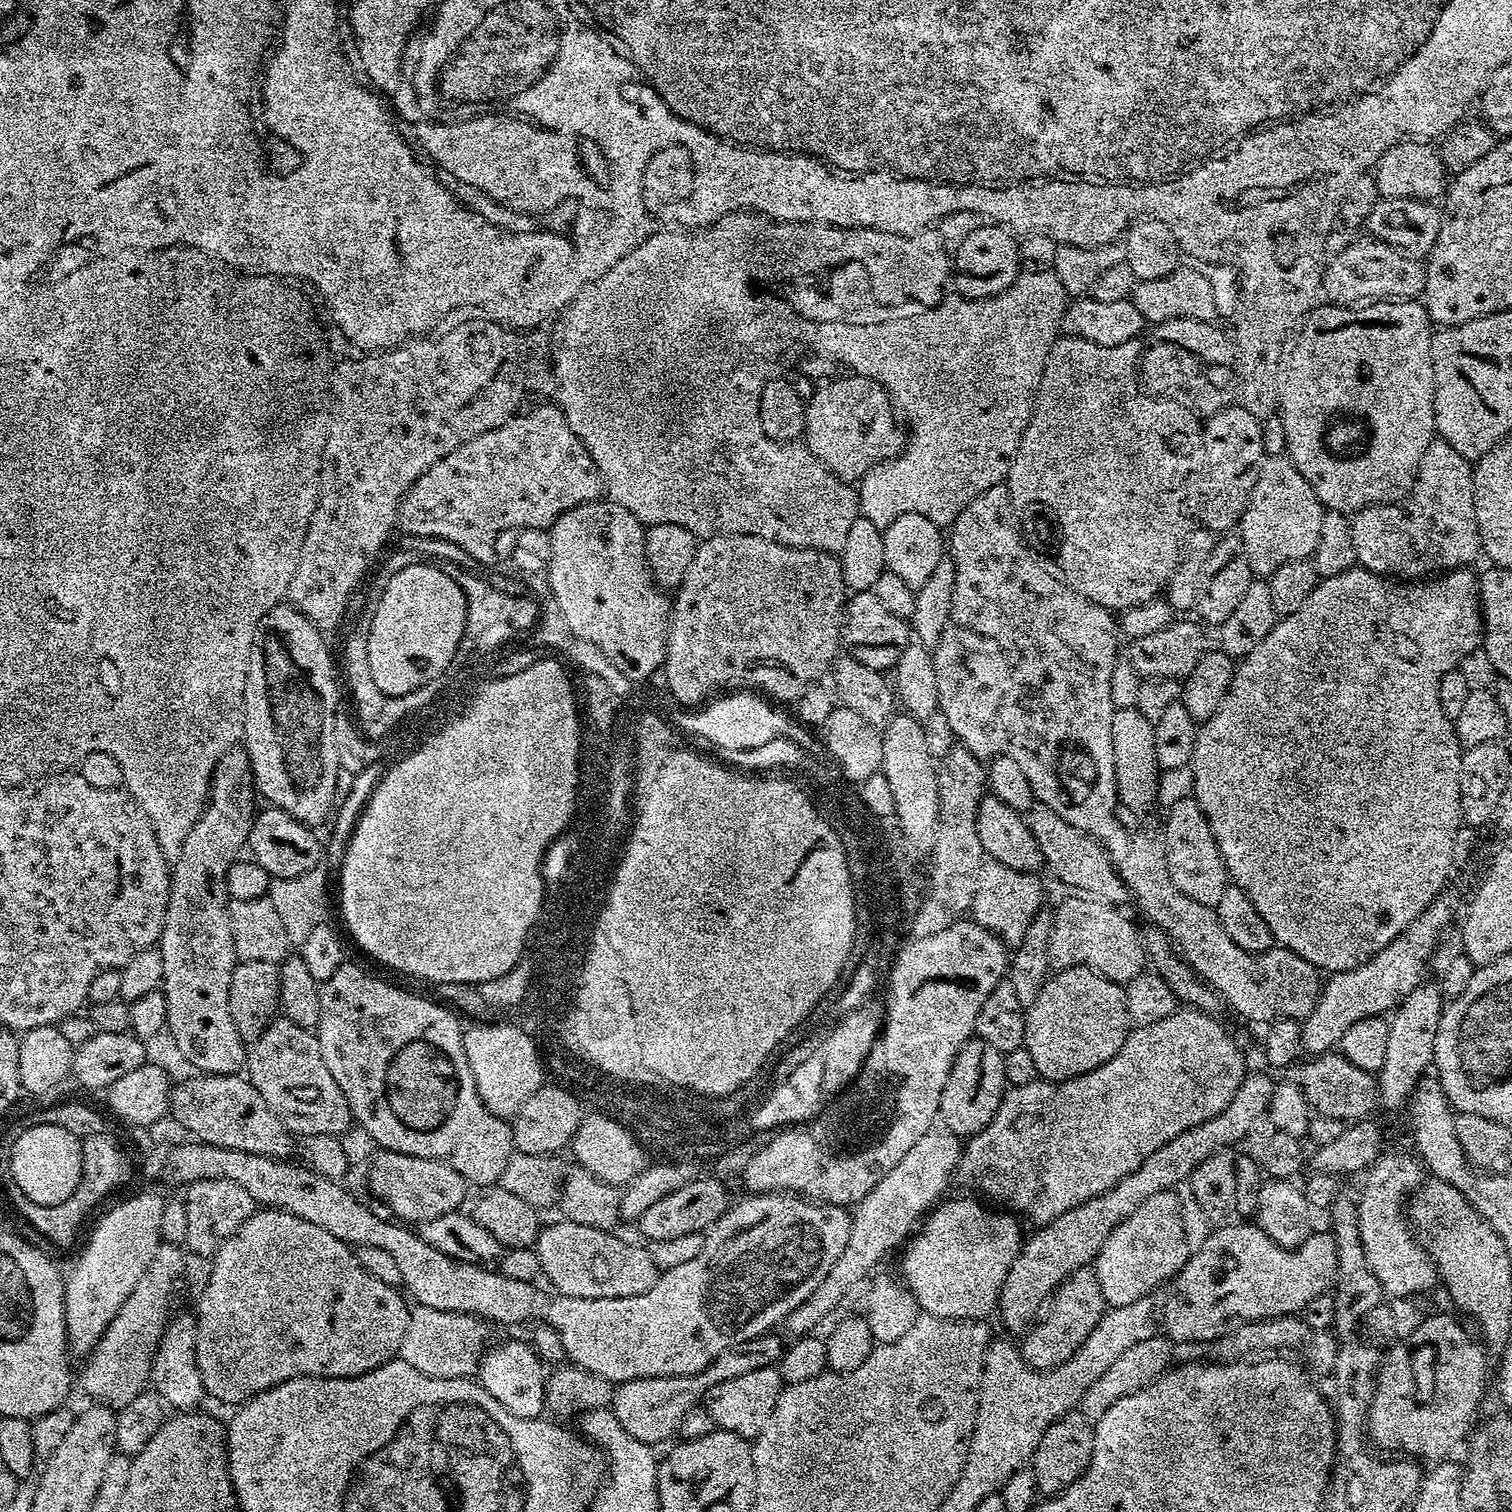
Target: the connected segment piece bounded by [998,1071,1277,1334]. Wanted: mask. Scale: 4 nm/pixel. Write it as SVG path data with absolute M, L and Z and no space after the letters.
M1249 1071L1226 1110L1198 1126L1186 1129L1178 1134L1178 1138L1166 1142L1166 1146L1158 1146L1158 1150L1147 1156L1138 1170L1123 1176L1110 1190L1091 1196L1077 1208L1066 1210L1066 1214L1054 1218L1049 1224L1037 1227L1036 1233L1021 1243L1020 1253L1006 1274L1006 1282L1002 1282L998 1305L1001 1322L1017 1334L1027 1332L1052 1293L1079 1268L1087 1268L1093 1263L1106 1238L1110 1238L1114 1229L1125 1223L1130 1214L1134 1214L1134 1210L1146 1202L1146 1198L1179 1189L1179 1184L1191 1177L1200 1161L1210 1158L1215 1152L1231 1149L1231 1144L1238 1143L1255 1126L1256 1119L1267 1113L1276 1086L1277 1081L1271 1080L1266 1073Z

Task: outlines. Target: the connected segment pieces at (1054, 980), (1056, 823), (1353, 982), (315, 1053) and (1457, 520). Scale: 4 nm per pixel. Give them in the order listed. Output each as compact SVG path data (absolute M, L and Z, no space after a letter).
M1066 968L1044 981L1037 1000L1027 1009L1023 1047L1034 1058L1037 1077L1063 1082L1092 1072L1114 1058L1129 1031L1123 987L1092 968Z
M1033 803L1024 814L1027 828L1042 850L1044 864L1051 874L1068 889L1105 900L1117 906L1129 901L1130 893L1109 859L1107 852L1091 836L1070 826L1044 804Z
M1451 890L1439 892L1430 906L1426 906L1426 910L1422 910L1422 914L1418 914L1418 918L1414 918L1414 922L1410 922L1410 926L1406 926L1406 930L1402 930L1402 934L1398 934L1390 946L1380 950L1365 964L1345 972L1331 973L1323 981L1314 1010L1300 1024L1300 1052L1309 1052L1307 1055L1312 1058L1331 1053L1339 1045L1342 1034L1346 1034L1354 1022L1391 1013L1419 987L1425 979L1424 967L1432 951L1439 946L1440 935L1447 930L1452 920L1452 908L1459 904L1459 898Z
M276 1018L267 1024L261 1036L251 1041L246 1052L246 1076L266 1103L288 1108L288 1112L320 1112L320 1108L312 1108L312 1104L300 1104L300 1100L312 1096L312 1092L308 1092L308 1088L296 1088L296 1084L320 1084L320 1080L324 1080L324 1112L340 1112L342 1090L332 1088L334 1078L328 1080L330 1070L324 1072L326 1062L320 1064L321 1059L320 1041L309 1029L287 1018Z
M1433 438L1420 459L1416 479L1407 496L1391 504L1373 504L1360 509L1351 517L1354 554L1359 567L1389 578L1403 578L1416 582L1421 578L1432 578L1436 572L1464 570L1481 555L1478 522L1474 510L1473 465L1450 442Z

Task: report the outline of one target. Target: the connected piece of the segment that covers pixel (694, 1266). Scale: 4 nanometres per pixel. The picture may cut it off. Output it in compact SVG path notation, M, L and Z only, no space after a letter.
M765 1192L763 1194L750 1194L746 1199L738 1204L733 1203L727 1211L716 1220L704 1237L702 1250L687 1262L681 1265L675 1265L672 1268L663 1269L657 1275L656 1281L652 1284L650 1290L644 1293L635 1293L623 1296L622 1298L574 1298L573 1296L553 1295L553 1300L547 1296L540 1288L535 1288L536 1284L531 1280L520 1281L518 1278L506 1277L499 1270L487 1272L487 1267L481 1266L476 1262L457 1262L452 1257L442 1254L434 1246L425 1242L419 1231L408 1227L404 1232L336 1232L334 1238L338 1238L346 1245L359 1246L378 1246L378 1250L386 1250L398 1262L398 1270L402 1270L402 1285L408 1288L407 1295L416 1299L417 1305L442 1310L443 1312L466 1312L470 1316L477 1317L485 1322L494 1320L498 1324L516 1324L519 1320L532 1320L531 1322L547 1322L550 1327L558 1332L561 1336L561 1346L563 1355L571 1361L575 1367L584 1368L588 1372L593 1372L595 1376L600 1376L603 1380L619 1386L628 1380L650 1379L655 1376L680 1376L696 1375L704 1367L710 1366L712 1362L722 1354L728 1347L734 1347L736 1344L744 1343L747 1340L754 1339L764 1333L771 1333L777 1326L783 1325L784 1319L806 1298L810 1298L812 1291L826 1278L830 1266L838 1262L838 1254L846 1248L846 1238L850 1238L850 1226L852 1218L849 1209L844 1206L837 1206L829 1202L817 1202L812 1198L805 1198L799 1194L785 1194L779 1192Z

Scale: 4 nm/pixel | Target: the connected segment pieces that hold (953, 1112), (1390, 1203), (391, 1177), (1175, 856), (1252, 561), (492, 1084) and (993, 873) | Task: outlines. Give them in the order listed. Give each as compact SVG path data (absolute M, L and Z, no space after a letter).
M978 1038L967 1040L954 1058L950 1078L940 1099L939 1119L943 1127L959 1138L967 1138L980 1132L992 1121L998 1106L1004 1100L1006 1081L1004 1079L1004 1053L994 1050L990 1042Z
M1385 1151L1377 1156L1362 1176L1364 1189L1361 1190L1360 1196L1358 1195L1360 1237L1366 1254L1368 1269L1378 1278L1381 1289L1387 1295L1389 1292L1389 1297L1392 1298L1412 1298L1417 1295L1415 1292L1426 1291L1432 1283L1435 1285L1438 1280L1432 1261L1428 1259L1428 1255L1420 1247L1417 1237L1406 1219L1406 1201L1419 1189L1422 1183L1422 1175L1420 1176L1422 1164L1415 1155L1409 1154L1407 1156L1404 1152L1387 1152Z
M380 1150L371 1157L366 1170L373 1194L382 1203L388 1204L393 1217L404 1222L436 1220L448 1213L455 1213L460 1208L464 1195L470 1191L470 1185L464 1176L442 1160L427 1160L401 1152Z
M1195 798L1176 800L1168 812L1168 821L1164 824L1164 860L1168 863L1168 876L1174 878L1174 886L1186 894L1186 898L1194 898L1194 902L1202 902L1207 908L1215 908L1218 898L1222 898L1224 889L1229 883L1228 873L1224 870L1224 859L1216 845L1214 834L1202 814Z
M1287 455L1265 456L1238 525L1238 535L1253 573L1267 578L1278 566L1286 566L1286 562L1309 559L1318 546L1325 511L1310 482L1302 478Z
M507 1022L501 1024L476 1024L470 1027L464 1033L464 1049L466 1058L470 1062L470 1074L474 1074L474 1082L482 1102L488 1110L501 1118L515 1118L518 1110L539 1088L544 1087L546 1083L546 1068L544 1064L537 1064L536 1055L532 1051L532 1044L520 1032L511 1030Z
M995 862L981 863L976 875L974 902L970 909L971 919L1000 937L1005 945L1020 944L1030 922L1042 906L1040 884L1036 878L1033 873L1019 872L1010 866L1002 866Z

